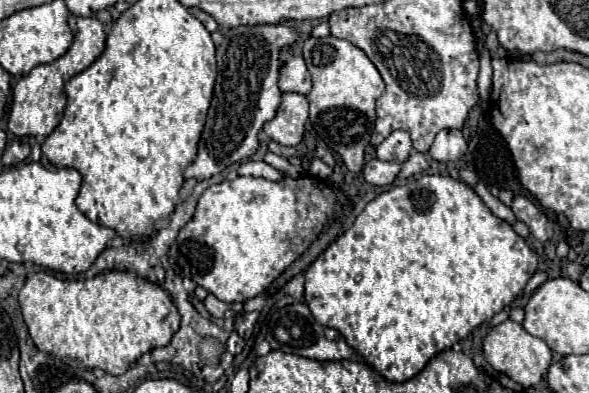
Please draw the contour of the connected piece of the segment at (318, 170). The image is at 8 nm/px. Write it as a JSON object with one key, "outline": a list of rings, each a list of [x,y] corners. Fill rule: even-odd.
{"outline":[[[314,158],[312,160],[310,166],[310,174],[315,176],[315,178],[319,178],[320,180],[326,180],[333,172],[333,169],[327,166],[318,158]]]}

